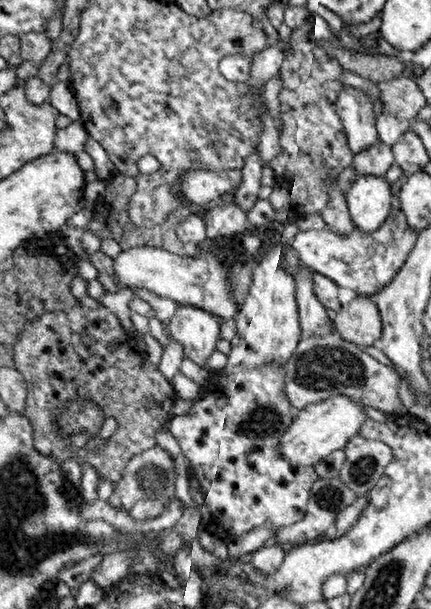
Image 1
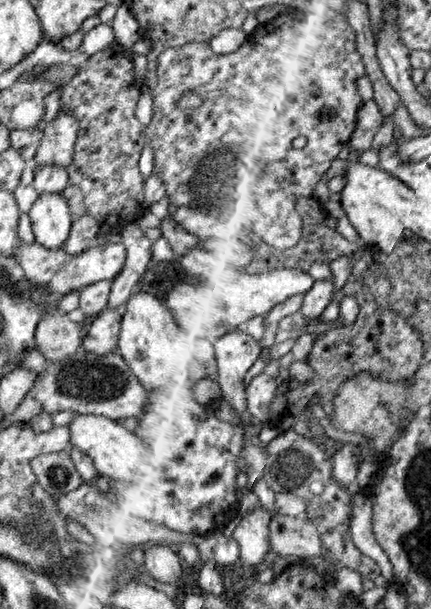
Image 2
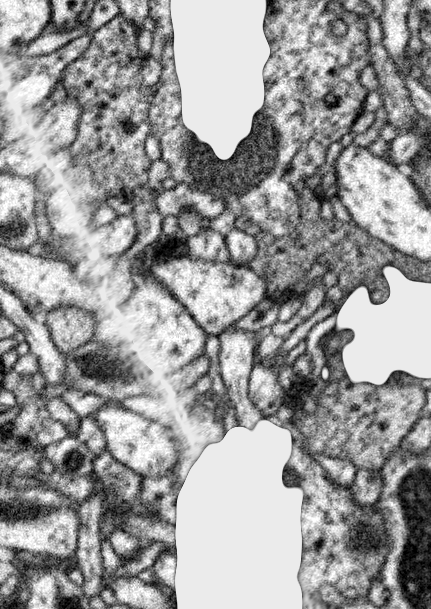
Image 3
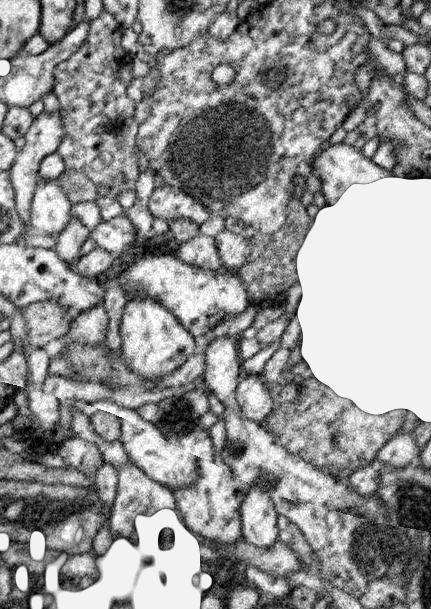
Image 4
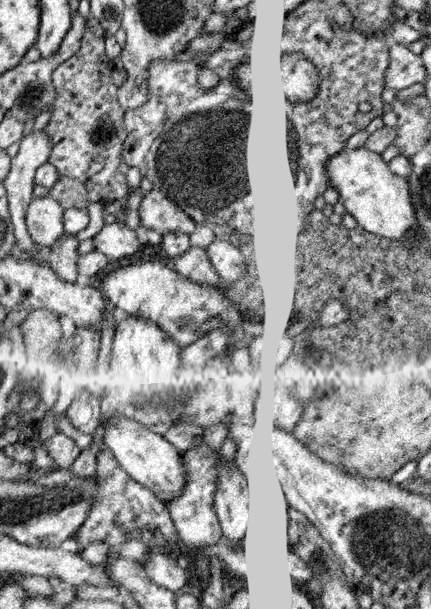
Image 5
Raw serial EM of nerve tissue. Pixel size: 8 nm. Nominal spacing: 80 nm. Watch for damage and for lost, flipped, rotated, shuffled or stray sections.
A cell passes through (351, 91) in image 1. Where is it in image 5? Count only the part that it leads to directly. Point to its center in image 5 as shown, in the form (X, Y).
(35, 149)

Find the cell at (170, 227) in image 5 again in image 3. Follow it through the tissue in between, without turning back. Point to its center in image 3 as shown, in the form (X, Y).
(169, 203)

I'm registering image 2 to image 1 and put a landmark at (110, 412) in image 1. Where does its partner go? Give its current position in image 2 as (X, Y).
(332, 402)

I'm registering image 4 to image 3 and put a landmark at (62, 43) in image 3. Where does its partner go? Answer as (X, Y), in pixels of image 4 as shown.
(49, 43)

